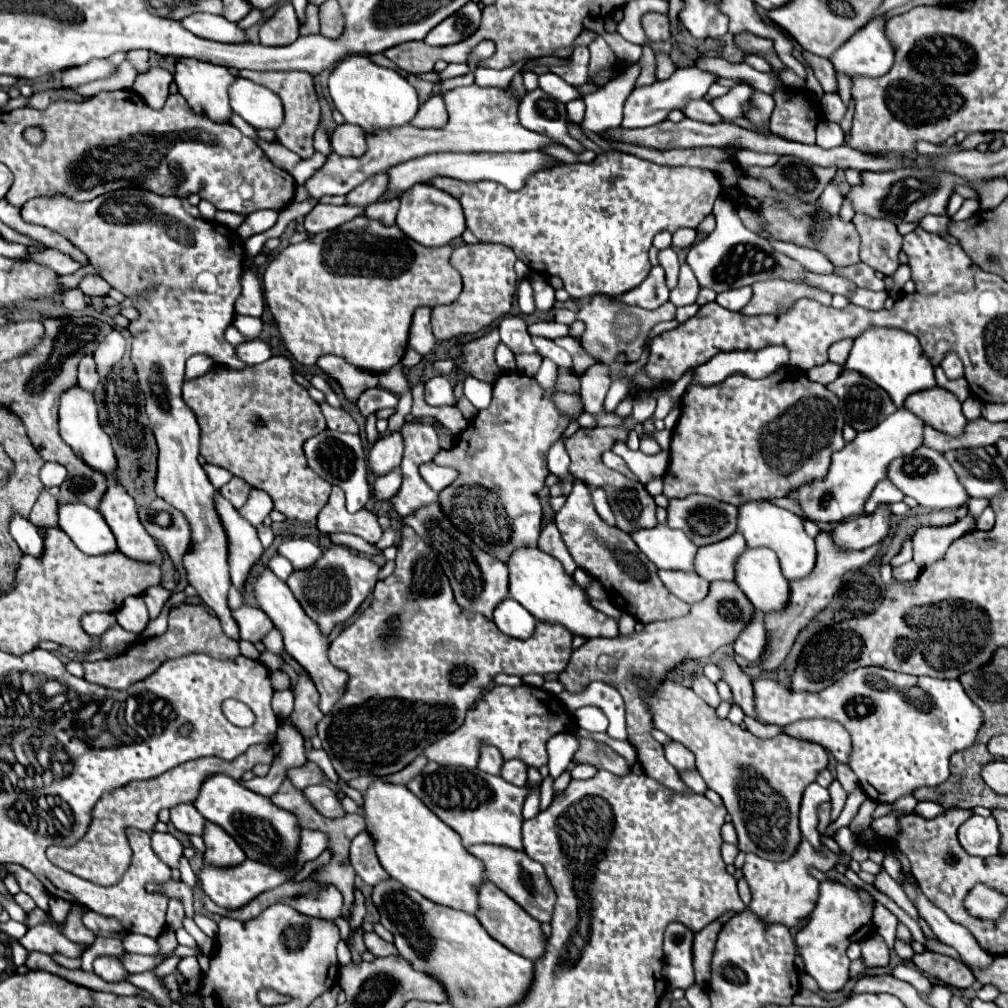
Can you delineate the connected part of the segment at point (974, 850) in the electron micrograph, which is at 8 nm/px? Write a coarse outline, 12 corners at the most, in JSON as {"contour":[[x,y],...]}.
{"contour":[[968,818],[958,842],[970,856],[998,854],[996,820]]}

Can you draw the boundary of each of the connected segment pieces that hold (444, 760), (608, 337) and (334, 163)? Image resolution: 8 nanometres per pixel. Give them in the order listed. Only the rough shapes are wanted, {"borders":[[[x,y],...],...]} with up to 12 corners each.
{"borders":[[[494,686],[424,754],[476,768],[488,742],[540,768],[546,740],[576,734],[558,698]],[[594,296],[556,322],[586,324],[582,344],[596,360],[642,354],[648,332],[672,320],[670,302],[656,310]],[[508,88],[442,94],[448,124],[366,134],[362,158],[328,156],[306,190],[348,194],[430,152],[528,152],[524,128]]]}

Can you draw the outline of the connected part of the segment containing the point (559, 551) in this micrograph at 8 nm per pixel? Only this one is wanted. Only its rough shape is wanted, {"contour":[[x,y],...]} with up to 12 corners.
{"contour":[[554,522],[542,528],[538,546],[542,552],[562,560],[568,574],[576,564],[562,544]]}

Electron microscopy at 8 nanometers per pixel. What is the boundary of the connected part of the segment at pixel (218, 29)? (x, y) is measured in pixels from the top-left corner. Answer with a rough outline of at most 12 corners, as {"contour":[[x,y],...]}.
{"contour":[[194,12],[182,26],[200,38],[248,42],[224,16]]}

